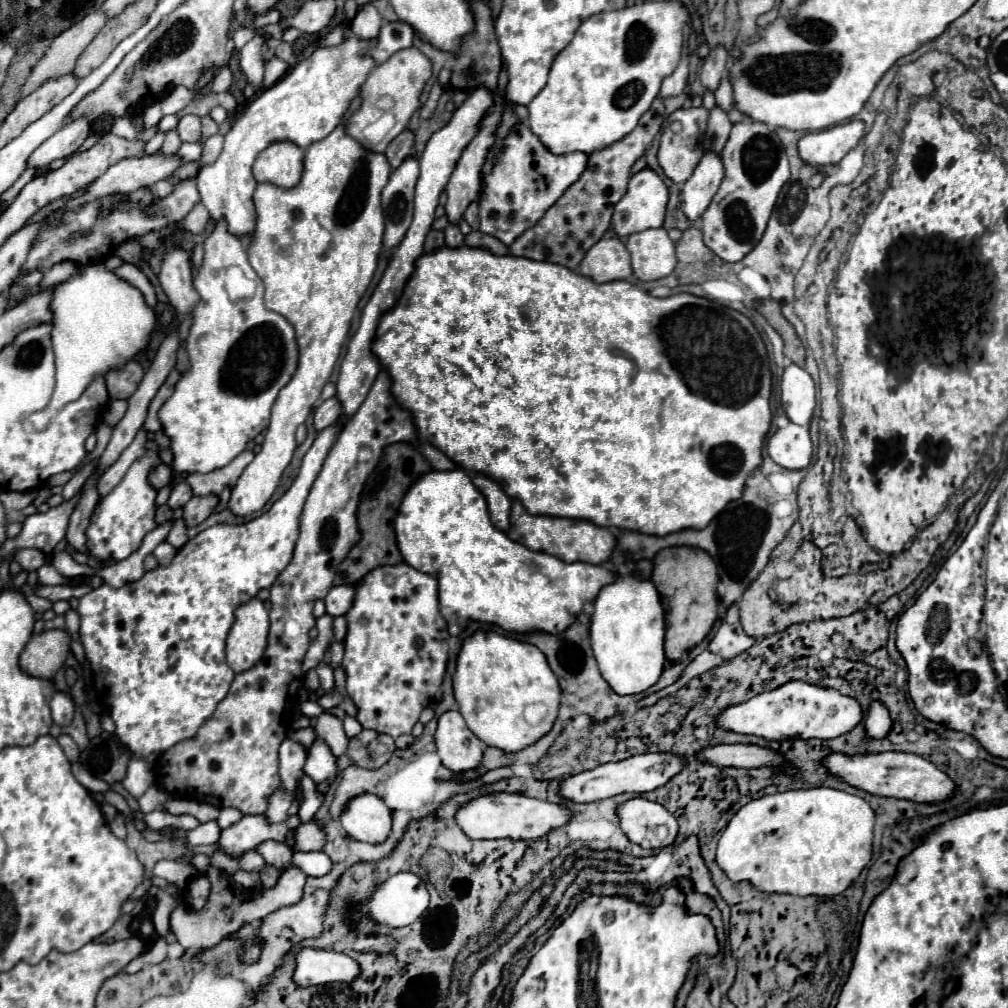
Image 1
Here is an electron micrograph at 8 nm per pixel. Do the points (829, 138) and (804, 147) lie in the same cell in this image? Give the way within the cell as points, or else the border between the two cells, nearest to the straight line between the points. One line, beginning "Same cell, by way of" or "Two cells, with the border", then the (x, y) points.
Same cell, by way of (816, 140)

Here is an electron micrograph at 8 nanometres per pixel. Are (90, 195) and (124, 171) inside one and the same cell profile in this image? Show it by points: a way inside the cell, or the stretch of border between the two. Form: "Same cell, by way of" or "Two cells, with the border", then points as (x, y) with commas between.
Same cell, by way of (109, 186)

